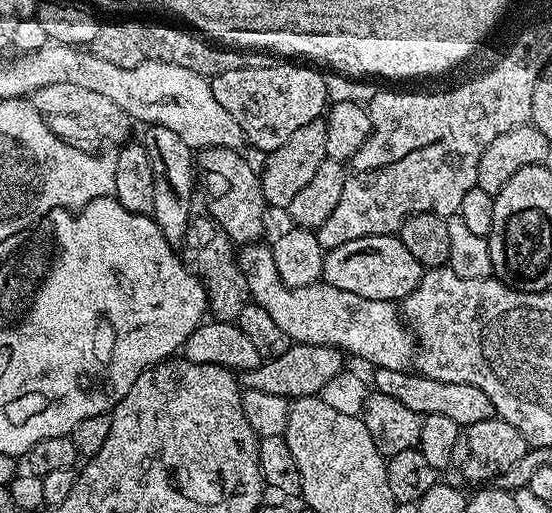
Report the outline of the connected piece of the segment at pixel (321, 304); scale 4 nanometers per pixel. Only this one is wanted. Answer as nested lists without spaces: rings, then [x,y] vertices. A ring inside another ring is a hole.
[[[256,241],[244,246],[238,252],[237,258],[245,273],[245,281],[251,290],[252,300],[259,303],[261,309],[269,313],[269,317],[273,317],[273,321],[291,340],[309,345],[338,347],[348,356],[360,355],[365,362],[371,363],[372,368],[406,371],[412,366],[417,355],[417,339],[409,330],[400,308],[392,300],[357,297],[357,293],[345,293],[345,289],[337,289],[322,281],[311,283],[308,287],[286,287],[277,273],[277,265],[273,265],[273,253],[270,246],[262,247],[263,245],[262,242]]]

